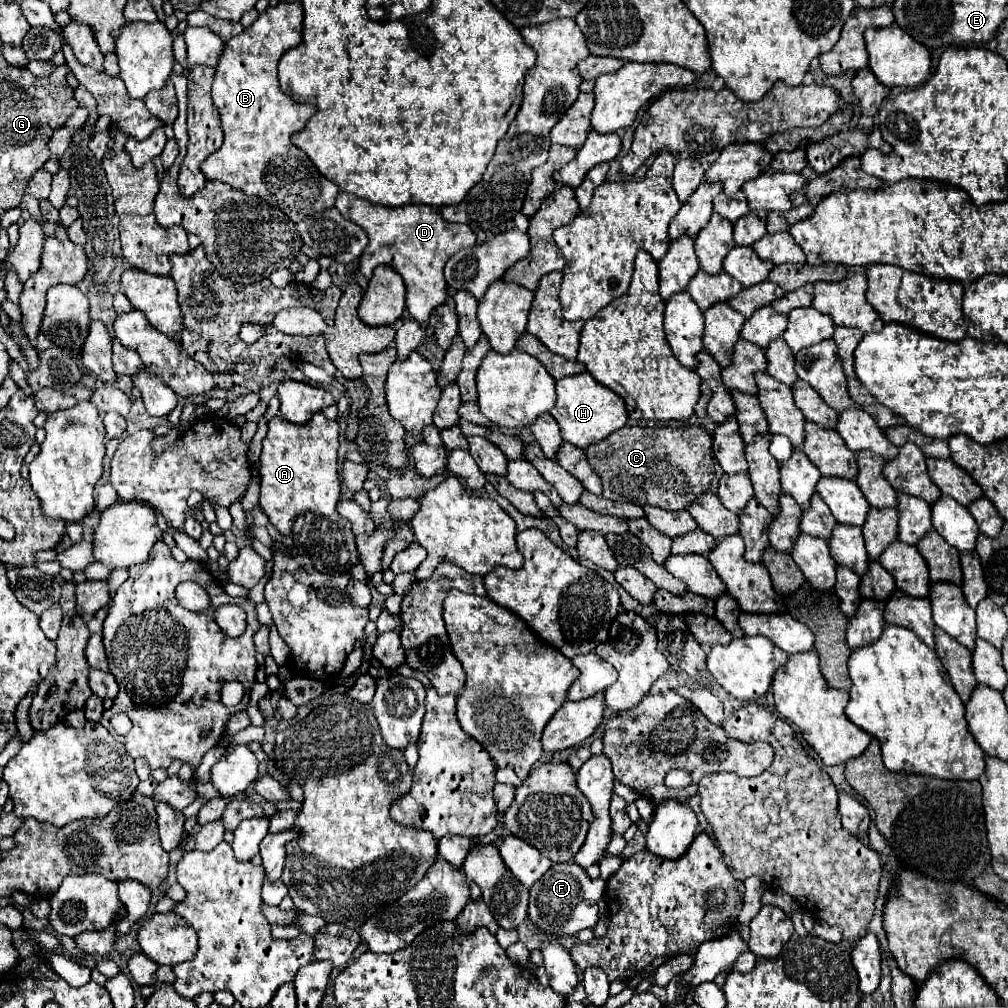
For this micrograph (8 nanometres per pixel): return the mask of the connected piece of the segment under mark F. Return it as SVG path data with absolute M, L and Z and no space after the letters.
M573 861L569 863L555 863L533 887L531 887L531 897L529 897L529 921L545 931L547 935L577 935L583 929L593 929L599 921L599 901L605 891L605 879L591 879L583 867L575 865Z

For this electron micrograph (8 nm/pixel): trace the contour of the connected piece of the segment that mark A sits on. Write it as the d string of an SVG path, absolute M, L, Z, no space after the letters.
M319 411L305 425L293 425L283 417L273 417L261 453L261 507L275 529L283 537L289 537L301 555L309 555L321 573L349 573L359 563L349 521L343 521L335 509L341 497L337 449L339 425L325 419Z

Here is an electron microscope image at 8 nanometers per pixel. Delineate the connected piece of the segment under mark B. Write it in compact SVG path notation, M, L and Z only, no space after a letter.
M281 1L267 7L251 27L225 43L211 89L221 115L225 141L221 149L209 155L201 165L207 179L229 183L245 195L271 201L271 205L279 205L283 213L295 215L297 219L335 207L335 197L339 193L339 187L325 179L309 159L305 161L307 155L291 143L291 135L305 127L315 107L297 103L281 91L277 63L281 55L297 47L301 39L303 5L299 1Z

